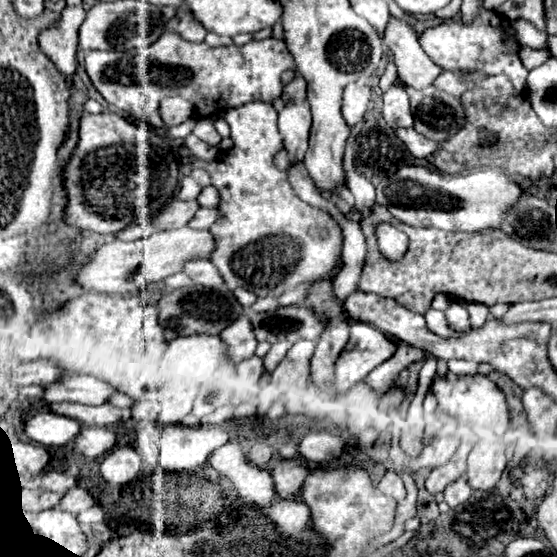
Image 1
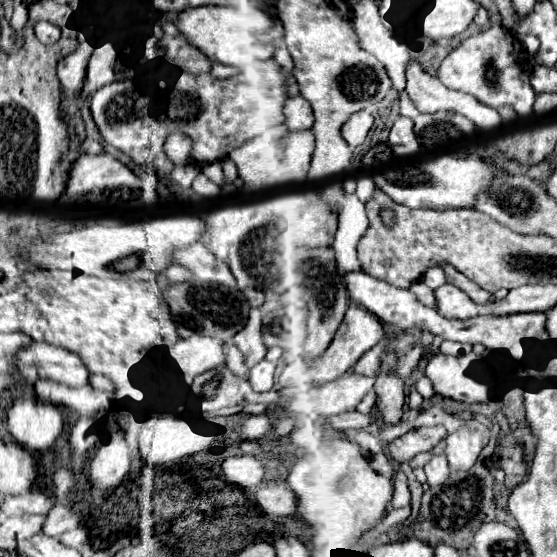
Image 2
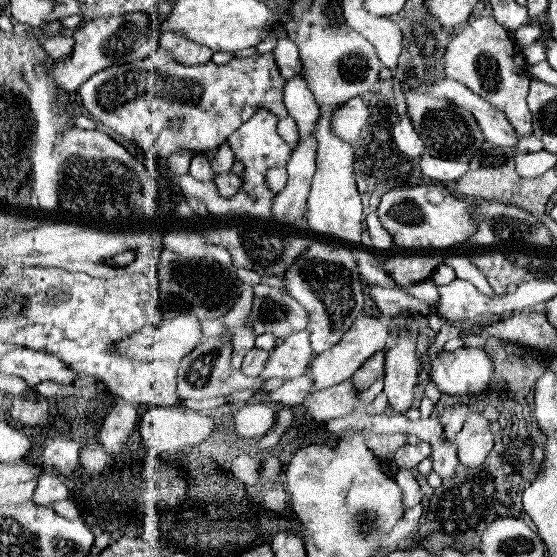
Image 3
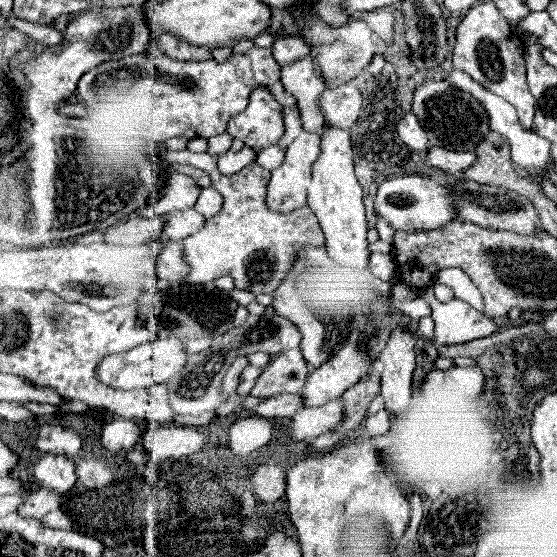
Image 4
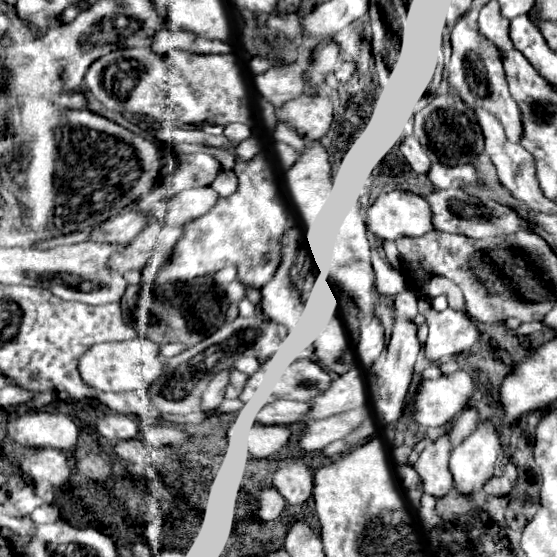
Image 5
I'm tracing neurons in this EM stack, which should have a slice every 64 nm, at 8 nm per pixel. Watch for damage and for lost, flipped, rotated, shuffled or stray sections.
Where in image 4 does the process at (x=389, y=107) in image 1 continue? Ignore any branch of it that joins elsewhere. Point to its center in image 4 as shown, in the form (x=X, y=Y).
(x=409, y=128)

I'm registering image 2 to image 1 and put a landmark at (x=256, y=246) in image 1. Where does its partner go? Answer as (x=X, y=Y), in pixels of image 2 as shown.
(x=262, y=233)

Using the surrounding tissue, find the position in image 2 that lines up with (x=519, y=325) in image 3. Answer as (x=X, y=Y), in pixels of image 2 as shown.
(x=511, y=329)

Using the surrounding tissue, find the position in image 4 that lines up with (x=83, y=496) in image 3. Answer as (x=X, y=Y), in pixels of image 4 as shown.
(x=83, y=507)

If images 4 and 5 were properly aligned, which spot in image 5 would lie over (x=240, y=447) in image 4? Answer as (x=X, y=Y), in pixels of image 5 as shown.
(x=260, y=451)

